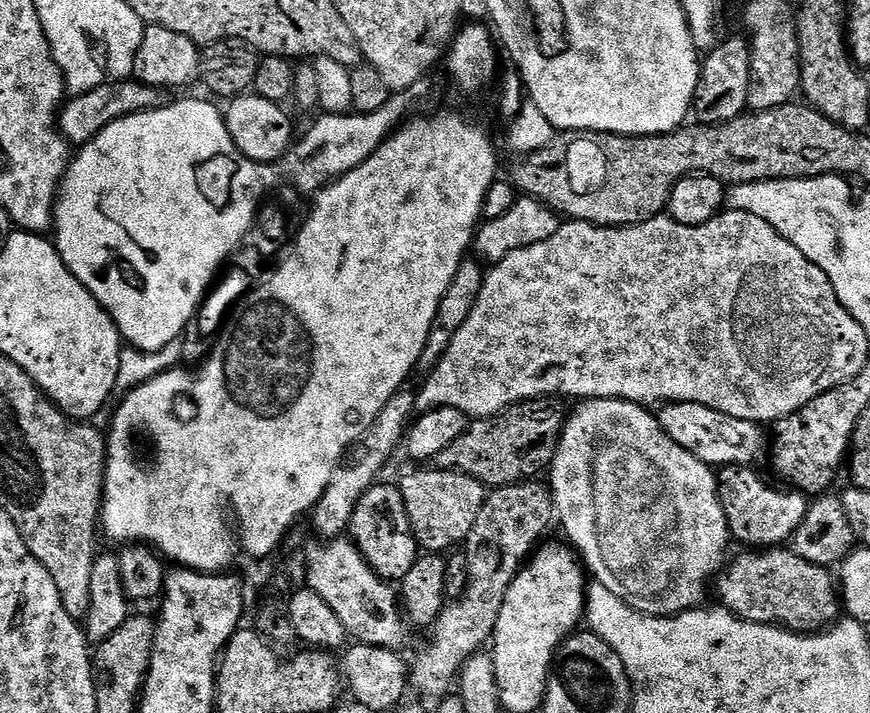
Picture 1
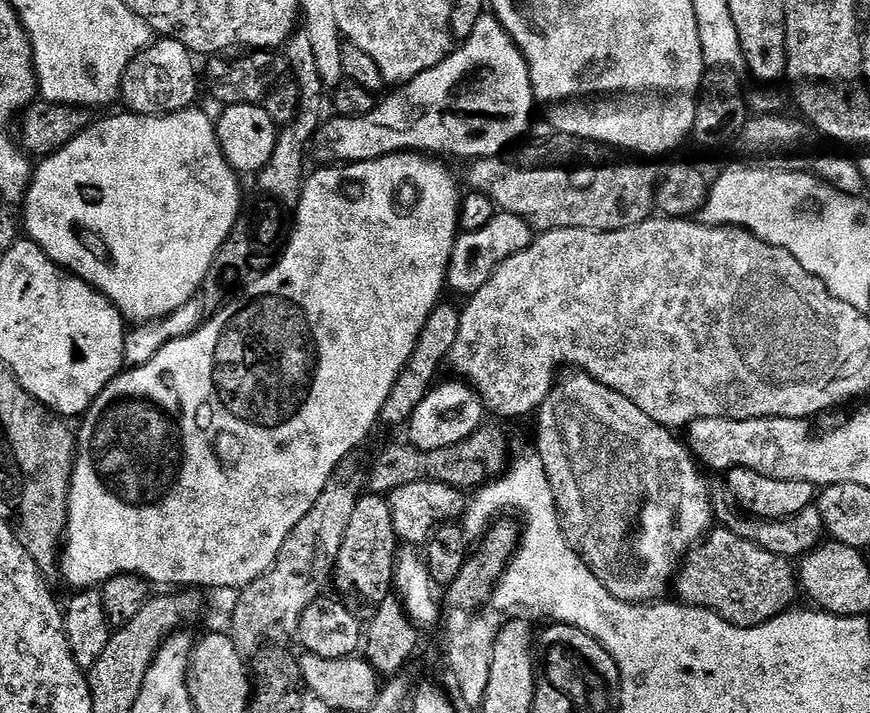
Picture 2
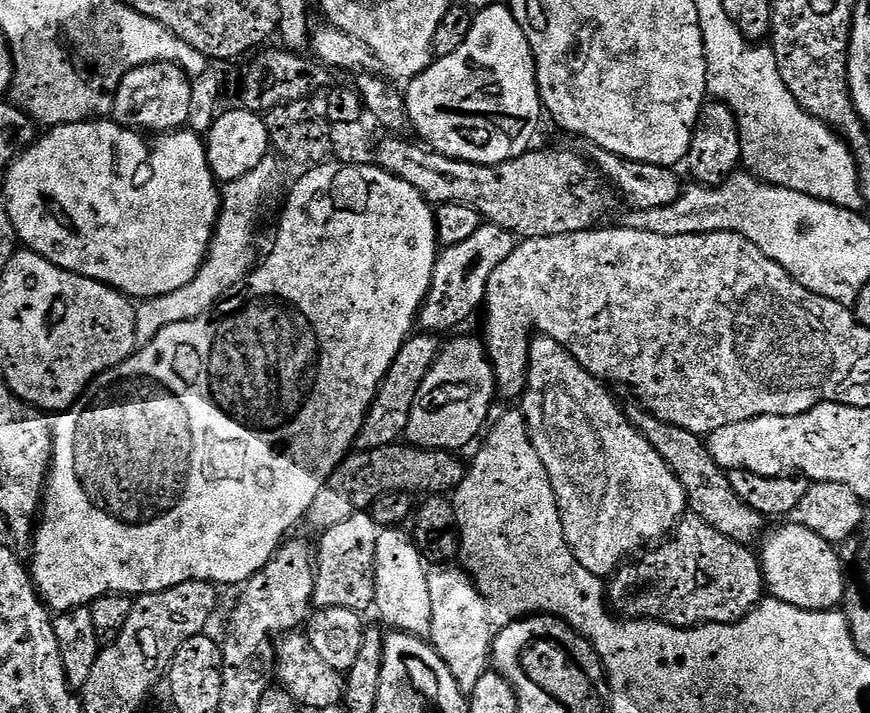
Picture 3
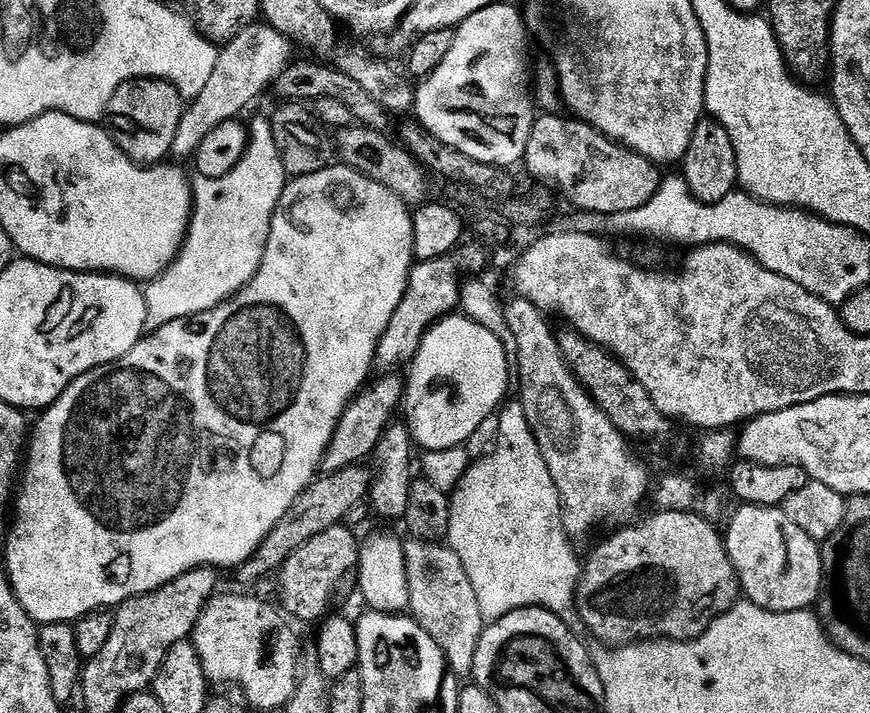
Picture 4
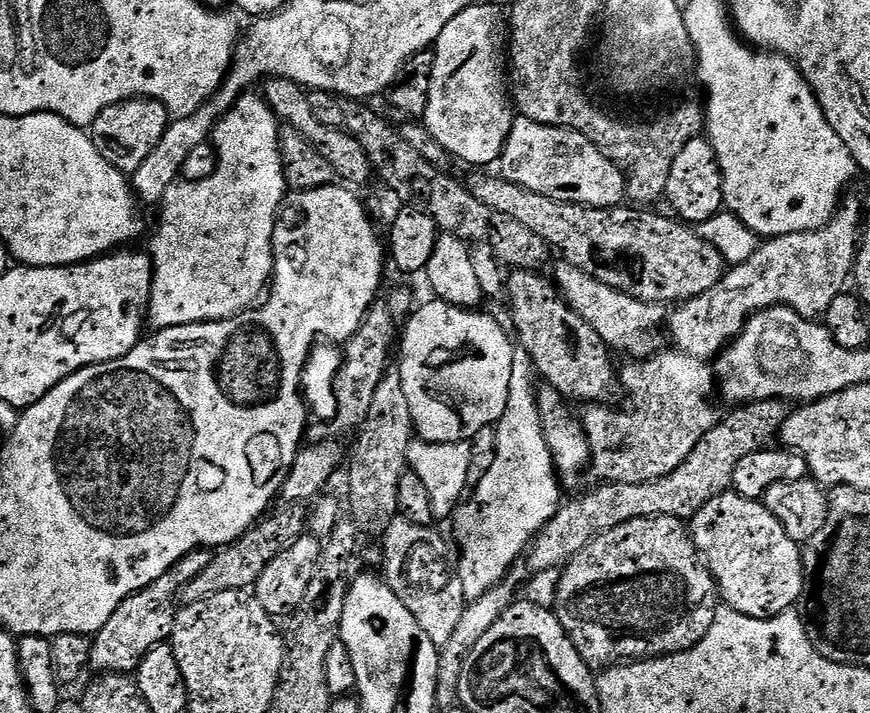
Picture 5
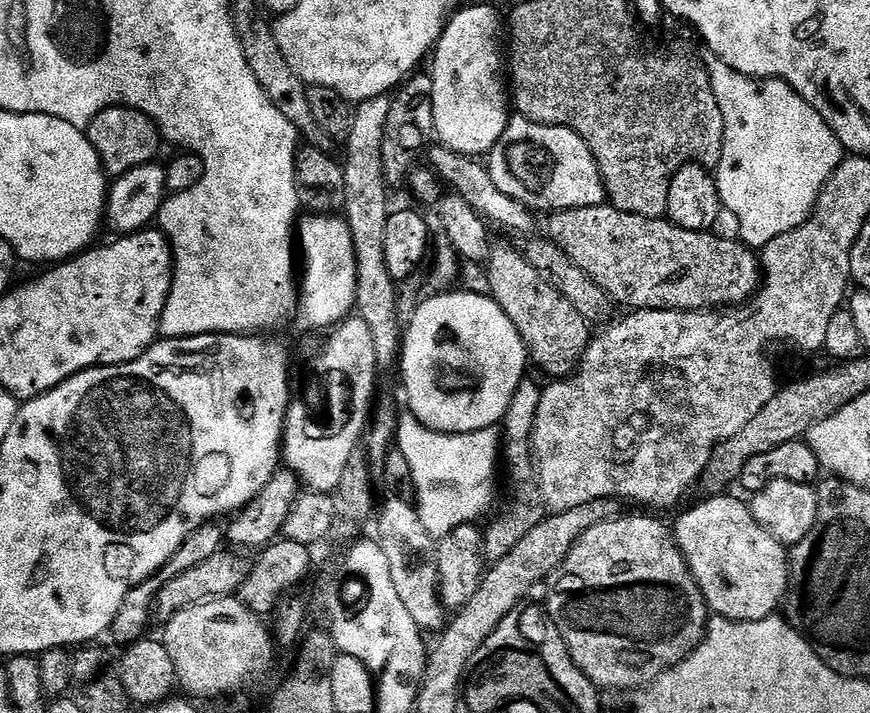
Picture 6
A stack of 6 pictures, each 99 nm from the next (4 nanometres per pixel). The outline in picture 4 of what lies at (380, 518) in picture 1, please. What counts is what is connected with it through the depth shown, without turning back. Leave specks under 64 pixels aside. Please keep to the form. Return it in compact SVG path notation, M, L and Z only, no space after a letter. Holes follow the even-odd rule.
M337 526L310 538L306 546L298 546L290 558L278 570L280 592L284 595L284 604L296 611L300 620L319 621L325 615L328 603L336 592L336 587L357 571L361 541L345 526Z

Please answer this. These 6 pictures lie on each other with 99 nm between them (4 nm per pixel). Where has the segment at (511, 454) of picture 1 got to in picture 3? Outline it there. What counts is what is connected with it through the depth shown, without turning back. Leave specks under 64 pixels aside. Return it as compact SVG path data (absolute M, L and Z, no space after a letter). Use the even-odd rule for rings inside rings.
M397 442L381 448L353 451L340 461L340 465L325 480L322 490L318 490L318 498L314 498L314 502L310 506L306 524L312 528L317 528L317 533L323 534L325 530L332 528L338 522L346 522L346 518L350 518L355 512L370 509L372 504L384 495L413 494L412 492L424 492L423 494L451 493L459 488L464 481L466 471L465 461L460 461L456 456L459 455L448 450L421 448L411 442Z

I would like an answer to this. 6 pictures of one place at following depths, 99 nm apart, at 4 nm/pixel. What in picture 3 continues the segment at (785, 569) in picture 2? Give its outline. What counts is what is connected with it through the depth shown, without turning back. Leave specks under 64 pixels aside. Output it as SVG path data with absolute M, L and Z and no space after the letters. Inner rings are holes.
M688 514L676 525L674 534L659 546L645 551L637 564L628 562L617 568L607 585L606 596L611 607L629 620L660 620L675 628L696 628L701 623L735 624L751 614L766 596L760 557L752 551L751 547L726 538L726 534L718 534L718 530L710 527L705 520Z

